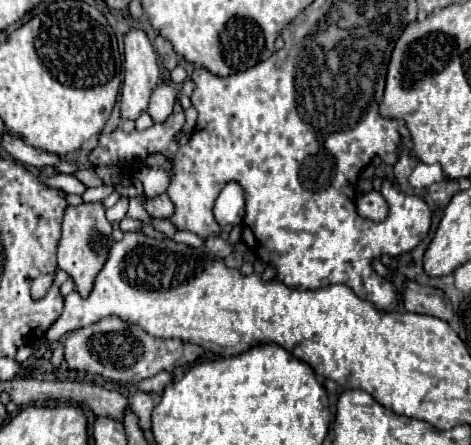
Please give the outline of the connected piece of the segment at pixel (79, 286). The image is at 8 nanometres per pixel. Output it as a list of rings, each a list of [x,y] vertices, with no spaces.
[[[83,202],[79,206],[67,206],[57,258],[59,258],[59,268],[63,268],[75,280],[75,290],[81,296],[87,296],[87,292],[91,292],[91,284],[99,274],[99,268],[103,268],[103,260],[107,260],[111,244],[113,244],[111,222],[105,218],[105,208],[101,202],[91,202],[91,204]]]

